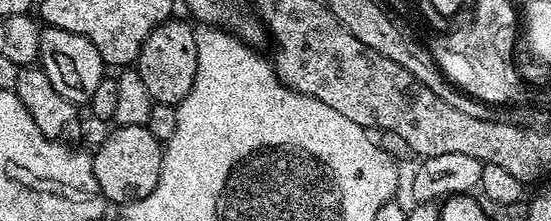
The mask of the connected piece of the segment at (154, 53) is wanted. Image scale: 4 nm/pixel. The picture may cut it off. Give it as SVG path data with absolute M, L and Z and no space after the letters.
M177 18L166 20L160 26L156 26L152 34L148 34L136 61L136 70L140 78L144 78L144 86L155 104L181 104L184 98L188 98L196 82L197 69L198 43L194 28Z

